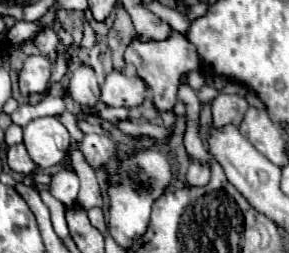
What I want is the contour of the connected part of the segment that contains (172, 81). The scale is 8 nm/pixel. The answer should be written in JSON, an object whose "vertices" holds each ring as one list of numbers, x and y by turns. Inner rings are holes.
{"vertices":[[173,31,173,35,165,41,141,43,141,41,135,39,125,51,125,63,133,65,137,77,141,77,145,81,147,89,153,93,153,105,159,113,173,111,173,107,177,103,179,77,185,71,195,71,195,69,201,67,201,61,199,61,199,55,197,55,195,47,187,41,185,35,179,35,177,31]]}

